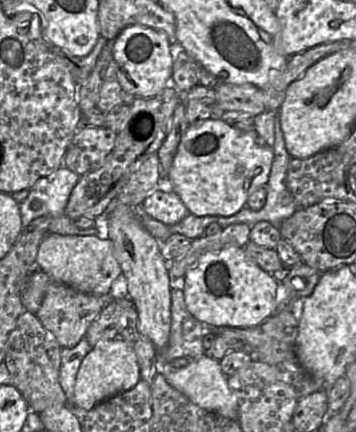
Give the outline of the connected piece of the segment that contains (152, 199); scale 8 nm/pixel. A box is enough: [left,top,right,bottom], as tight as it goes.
[140,189,190,226]

